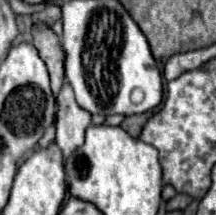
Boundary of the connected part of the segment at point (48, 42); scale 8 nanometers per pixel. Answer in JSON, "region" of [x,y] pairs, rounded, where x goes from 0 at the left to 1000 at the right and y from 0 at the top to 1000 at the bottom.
{"region":[[[171,116],[153,135],[153,219],[181,237],[190,274],[218,302],[227,358],[236,358],[236,414],[264,442],[292,386],[292,228],[273,209],[273,172],[218,126],[218,116]]]}

